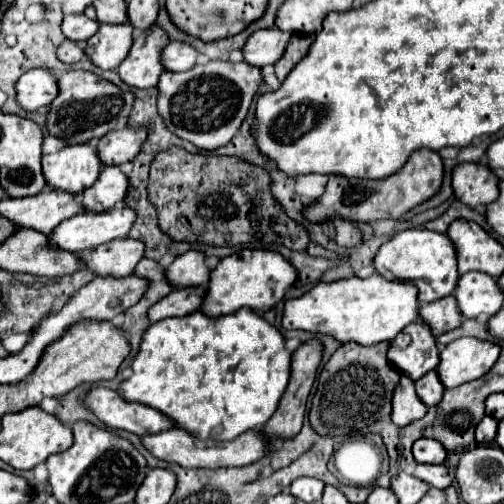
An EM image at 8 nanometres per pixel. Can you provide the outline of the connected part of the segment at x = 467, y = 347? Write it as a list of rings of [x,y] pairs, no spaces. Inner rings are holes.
[[[462,337],[446,345],[440,353],[438,375],[446,389],[480,379],[500,357],[500,345],[476,337]]]

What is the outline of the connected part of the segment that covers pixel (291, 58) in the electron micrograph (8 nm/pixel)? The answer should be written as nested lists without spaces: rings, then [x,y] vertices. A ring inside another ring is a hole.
[[[294,35],[292,37],[292,41],[286,47],[286,53],[276,63],[278,81],[284,81],[288,77],[288,73],[296,67],[296,63],[300,63],[306,57],[310,45],[312,45],[312,35]]]

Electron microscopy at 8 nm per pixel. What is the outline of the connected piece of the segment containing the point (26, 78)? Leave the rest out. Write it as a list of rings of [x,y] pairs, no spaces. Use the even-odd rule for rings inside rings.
[[[34,67],[26,71],[16,83],[16,95],[20,107],[26,111],[34,111],[40,107],[48,107],[52,99],[56,99],[58,79],[54,71],[44,71],[44,67]]]

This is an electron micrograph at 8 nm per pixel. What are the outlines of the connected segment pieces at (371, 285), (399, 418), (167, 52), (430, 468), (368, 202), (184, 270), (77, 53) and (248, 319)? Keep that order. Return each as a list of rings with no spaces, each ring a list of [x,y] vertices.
[[[374,273],[366,279],[350,277],[334,283],[316,283],[306,295],[286,301],[282,325],[286,329],[328,333],[342,343],[356,341],[360,345],[376,345],[392,341],[408,323],[418,321],[418,305],[416,287],[412,287],[412,283],[388,281]]]
[[[402,377],[400,383],[396,385],[394,399],[392,399],[392,421],[398,427],[404,427],[420,419],[426,411],[428,407],[420,403],[420,397],[416,395],[416,389],[414,389],[414,381],[408,377]]]
[[[172,41],[162,51],[162,63],[168,71],[188,71],[196,65],[198,51],[182,41]]]
[[[420,463],[420,465],[416,465],[414,475],[416,475],[418,479],[426,481],[426,483],[432,485],[432,487],[438,487],[438,489],[446,489],[446,487],[452,485],[452,481],[454,481],[446,465],[428,465],[428,463]]]
[[[420,149],[410,155],[410,159],[400,171],[388,175],[388,179],[344,179],[344,175],[330,175],[326,193],[314,205],[310,205],[304,211],[304,215],[310,221],[320,221],[320,219],[326,221],[336,213],[340,213],[344,219],[364,221],[364,223],[380,219],[400,219],[410,209],[434,197],[442,187],[442,179],[444,179],[442,157],[436,151]]]
[[[188,251],[166,269],[166,277],[174,287],[194,287],[206,285],[210,281],[210,267],[206,265],[206,255],[202,251]]]
[[[66,39],[66,41],[58,47],[58,57],[60,57],[64,63],[76,63],[76,61],[80,61],[80,59],[84,57],[84,47],[72,43],[70,39]]]
[[[244,307],[232,315],[208,317],[194,311],[186,317],[170,317],[152,323],[132,361],[132,377],[120,385],[126,401],[144,403],[168,415],[178,427],[188,429],[200,439],[232,441],[250,429],[260,429],[276,411],[288,385],[292,353],[284,345],[282,333],[262,315]]]

